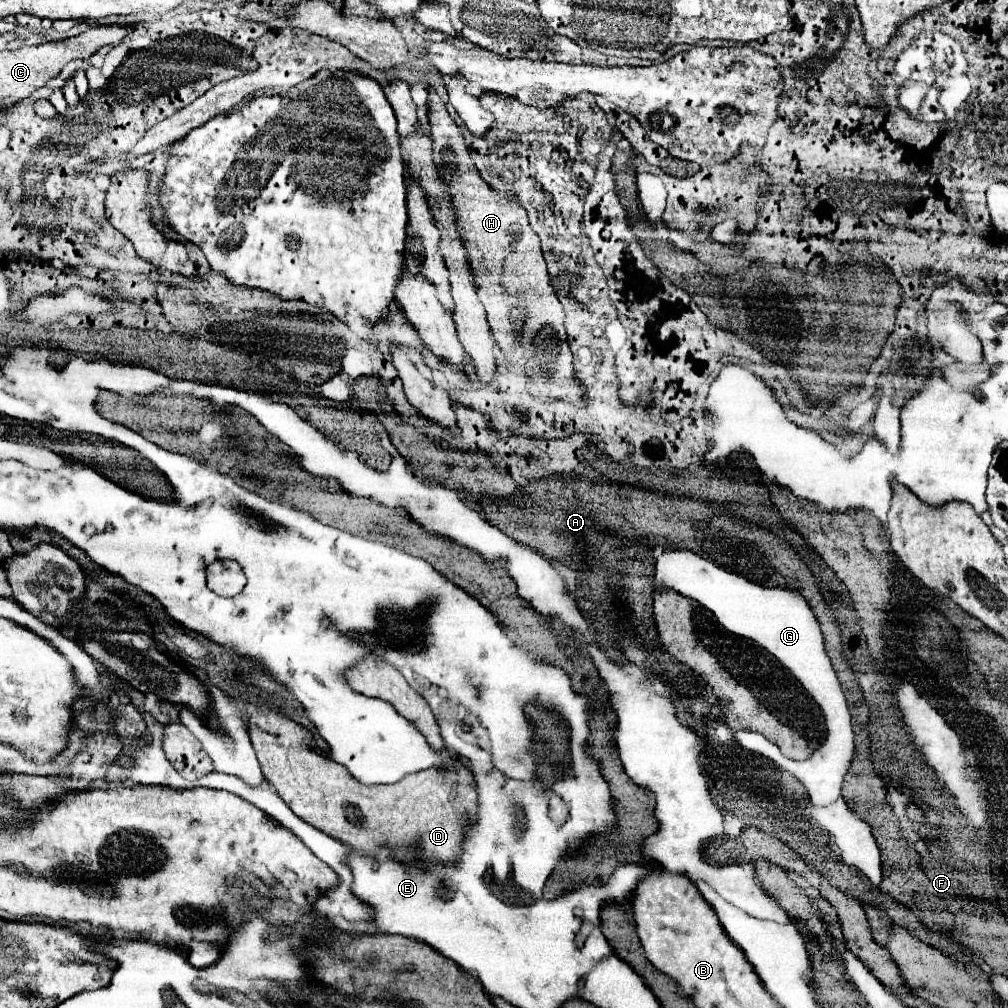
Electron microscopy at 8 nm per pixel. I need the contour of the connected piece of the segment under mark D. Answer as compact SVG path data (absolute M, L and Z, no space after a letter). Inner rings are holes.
M254 704L254 712L248 720L248 732L264 778L298 818L312 824L320 832L326 832L328 836L360 852L380 852L386 848L394 854L398 862L406 862L406 856L412 854L416 848L420 848L424 858L432 858L438 862L452 862L462 854L464 830L470 820L474 820L474 812L478 808L476 778L466 764L454 760L452 768L428 768L418 774L410 774L394 784L364 786L354 780L354 776L350 776L346 768L334 764L334 760L326 760L326 754L318 752L312 746L314 738L308 728L286 718L270 706Z

